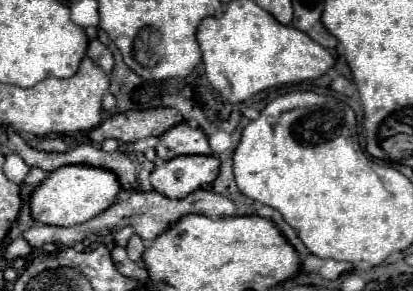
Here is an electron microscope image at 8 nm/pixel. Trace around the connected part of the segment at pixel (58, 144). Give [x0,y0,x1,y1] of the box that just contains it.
[37,137,67,151]

